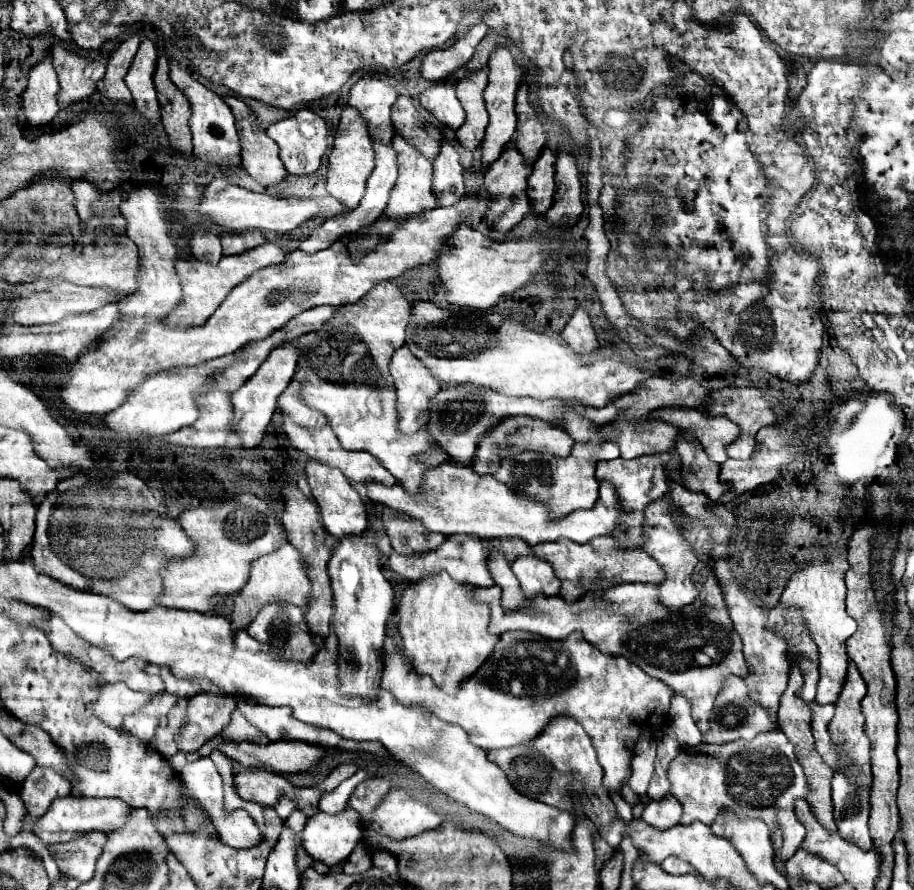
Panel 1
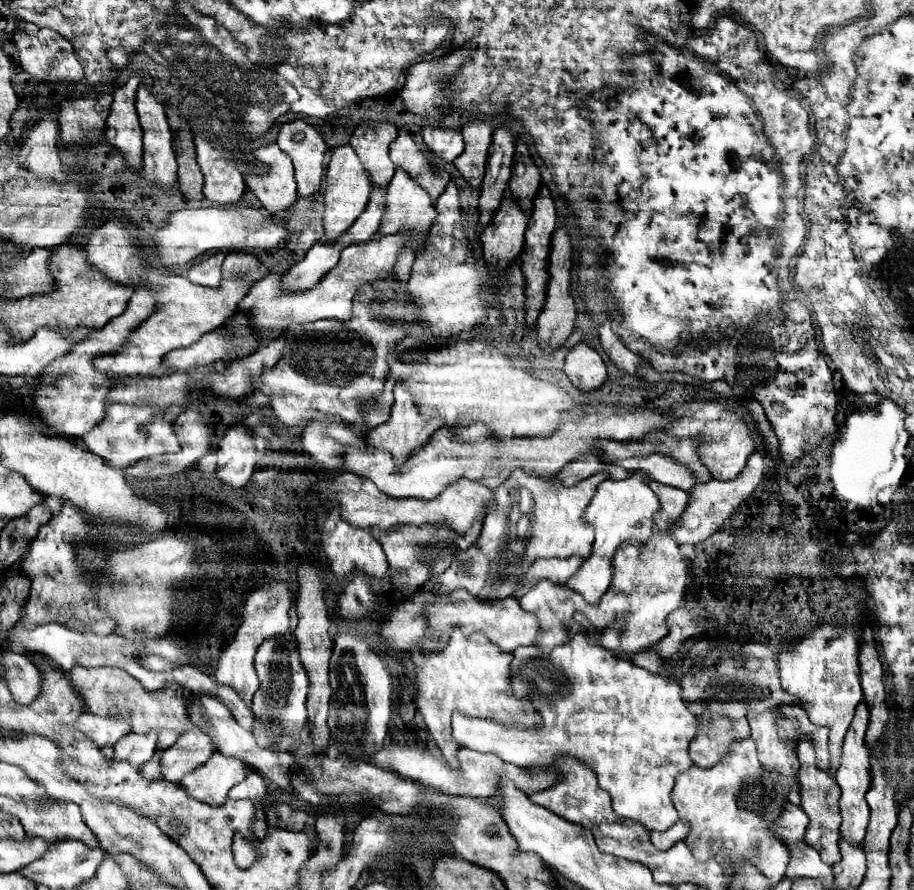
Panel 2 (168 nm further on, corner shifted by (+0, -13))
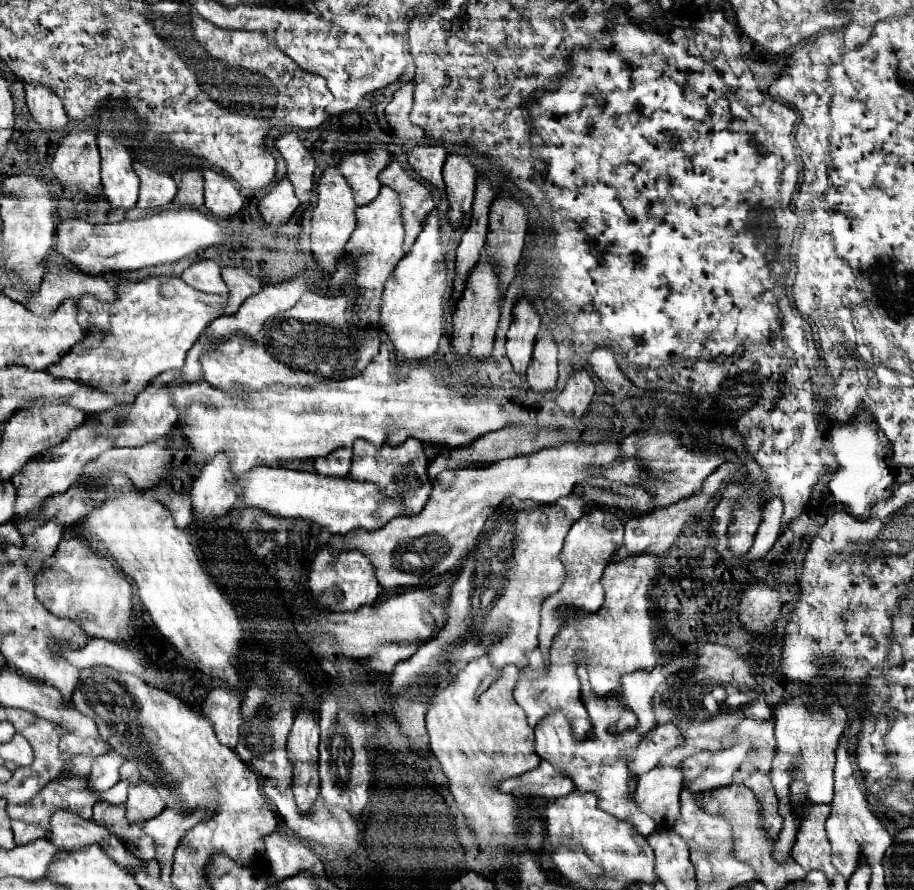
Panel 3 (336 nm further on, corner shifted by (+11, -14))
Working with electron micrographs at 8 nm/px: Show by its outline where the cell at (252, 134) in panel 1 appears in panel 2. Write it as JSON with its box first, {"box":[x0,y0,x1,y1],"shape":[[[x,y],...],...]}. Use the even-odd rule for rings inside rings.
{"box":[244,143,296,213],"shape":[[[276,143],[254,147],[254,171],[244,173],[246,187],[262,201],[270,213],[288,209],[296,199],[294,167],[288,155],[284,155]]]}

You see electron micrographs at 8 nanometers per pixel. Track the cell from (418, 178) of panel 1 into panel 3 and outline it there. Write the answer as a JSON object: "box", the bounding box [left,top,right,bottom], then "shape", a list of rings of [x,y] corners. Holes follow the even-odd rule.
{"box":[345,188,403,328],"shape":[[[381,188],[379,196],[355,210],[355,232],[351,234],[345,252],[355,254],[353,266],[355,266],[355,284],[357,284],[357,304],[353,312],[353,326],[367,328],[375,326],[379,322],[379,306],[381,306],[381,294],[387,278],[395,270],[397,262],[403,258],[403,222],[401,222],[401,206],[397,200],[397,192],[391,188]]]}

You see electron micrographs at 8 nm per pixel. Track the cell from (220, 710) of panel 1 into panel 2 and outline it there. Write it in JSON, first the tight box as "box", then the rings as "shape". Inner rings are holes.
{"box":[160,729,216,783],"shape":[[[192,729],[178,737],[178,741],[168,747],[160,759],[162,777],[180,783],[182,775],[190,773],[198,765],[206,763],[216,751],[214,741],[200,729]]]}

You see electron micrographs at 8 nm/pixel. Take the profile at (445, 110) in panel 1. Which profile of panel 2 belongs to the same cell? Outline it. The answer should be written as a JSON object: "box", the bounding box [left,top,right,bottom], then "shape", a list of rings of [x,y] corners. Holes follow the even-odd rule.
{"box":[422,127,464,161],"shape":[[[424,127],[422,139],[428,145],[430,151],[434,151],[438,157],[452,161],[458,157],[464,149],[464,141],[458,129],[446,129],[446,127]]]}

